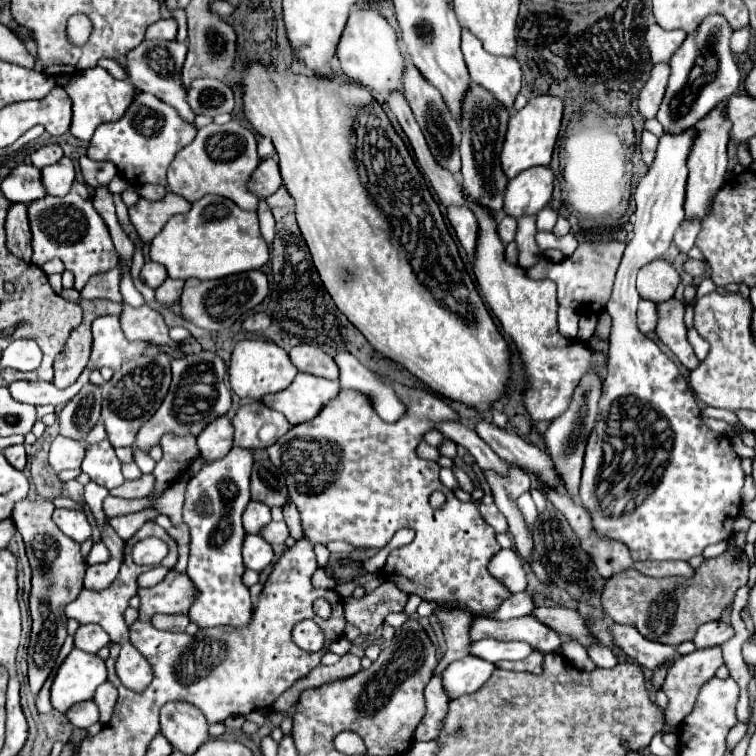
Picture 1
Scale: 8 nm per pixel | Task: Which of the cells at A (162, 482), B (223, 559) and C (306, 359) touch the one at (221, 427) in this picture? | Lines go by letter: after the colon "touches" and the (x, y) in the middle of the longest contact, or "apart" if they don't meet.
A: touches (197, 447)
B: touches (220, 458)
C: apart

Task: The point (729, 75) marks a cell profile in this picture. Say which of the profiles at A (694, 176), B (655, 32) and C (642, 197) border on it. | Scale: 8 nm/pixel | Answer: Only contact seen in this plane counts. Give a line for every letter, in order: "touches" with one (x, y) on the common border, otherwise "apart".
A: touches (708, 112)
B: touches (677, 49)
C: touches (678, 133)

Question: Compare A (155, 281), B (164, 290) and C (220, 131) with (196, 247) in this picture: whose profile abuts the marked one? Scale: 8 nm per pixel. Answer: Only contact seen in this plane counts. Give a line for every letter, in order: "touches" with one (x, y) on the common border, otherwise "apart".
A: touches (161, 264)
B: touches (176, 278)
C: touches (225, 198)

